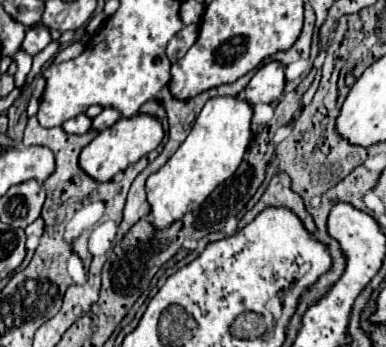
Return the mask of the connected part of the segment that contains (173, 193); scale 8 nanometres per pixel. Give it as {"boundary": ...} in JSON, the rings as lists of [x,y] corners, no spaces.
{"boundary":[[[215,97],[205,103],[183,145],[147,179],[147,201],[155,229],[167,229],[173,221],[197,209],[219,183],[235,173],[251,141],[251,117],[253,109],[245,99]]]}

